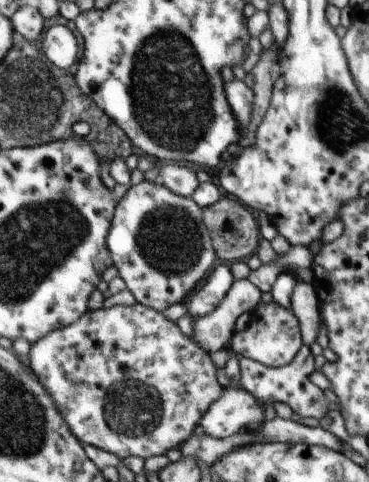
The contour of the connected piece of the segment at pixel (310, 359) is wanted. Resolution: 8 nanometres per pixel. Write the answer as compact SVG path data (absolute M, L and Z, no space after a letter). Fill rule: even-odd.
M302 346L296 357L282 367L268 367L260 362L239 357L239 372L241 373L240 385L257 400L262 400L263 405L274 402L288 404L294 411L295 417L322 419L328 412L327 406L333 400L328 392L324 392L310 381L310 376L315 372L315 358L310 352L310 347Z

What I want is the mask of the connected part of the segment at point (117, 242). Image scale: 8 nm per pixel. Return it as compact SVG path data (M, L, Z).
M146 180L132 185L116 204L110 231L106 236L107 250L112 265L138 303L162 313L168 306L180 303L204 274L216 266L210 234L202 221L202 209L190 197L177 196L158 181L150 183Z

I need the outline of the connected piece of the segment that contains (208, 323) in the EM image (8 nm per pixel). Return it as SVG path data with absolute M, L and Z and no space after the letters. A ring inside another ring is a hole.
M247 279L234 281L223 302L210 314L192 322L194 339L206 352L224 350L231 341L237 318L266 299Z

